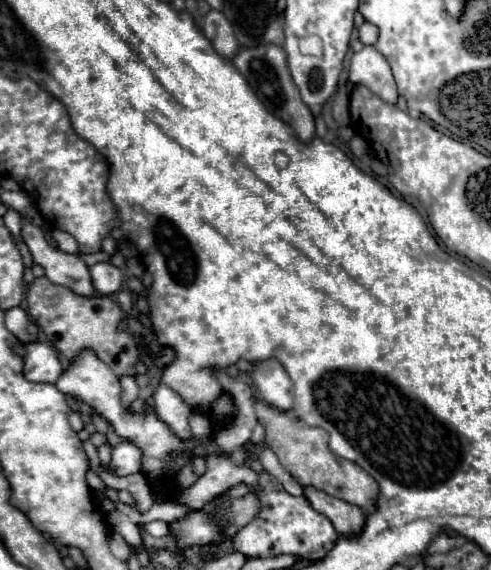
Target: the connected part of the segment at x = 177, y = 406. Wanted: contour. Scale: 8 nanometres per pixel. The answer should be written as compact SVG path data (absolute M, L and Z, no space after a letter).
M157 386L155 394L153 394L153 412L183 440L187 440L191 436L189 430L189 414L191 414L191 406L181 402L179 394L169 390L169 386Z

